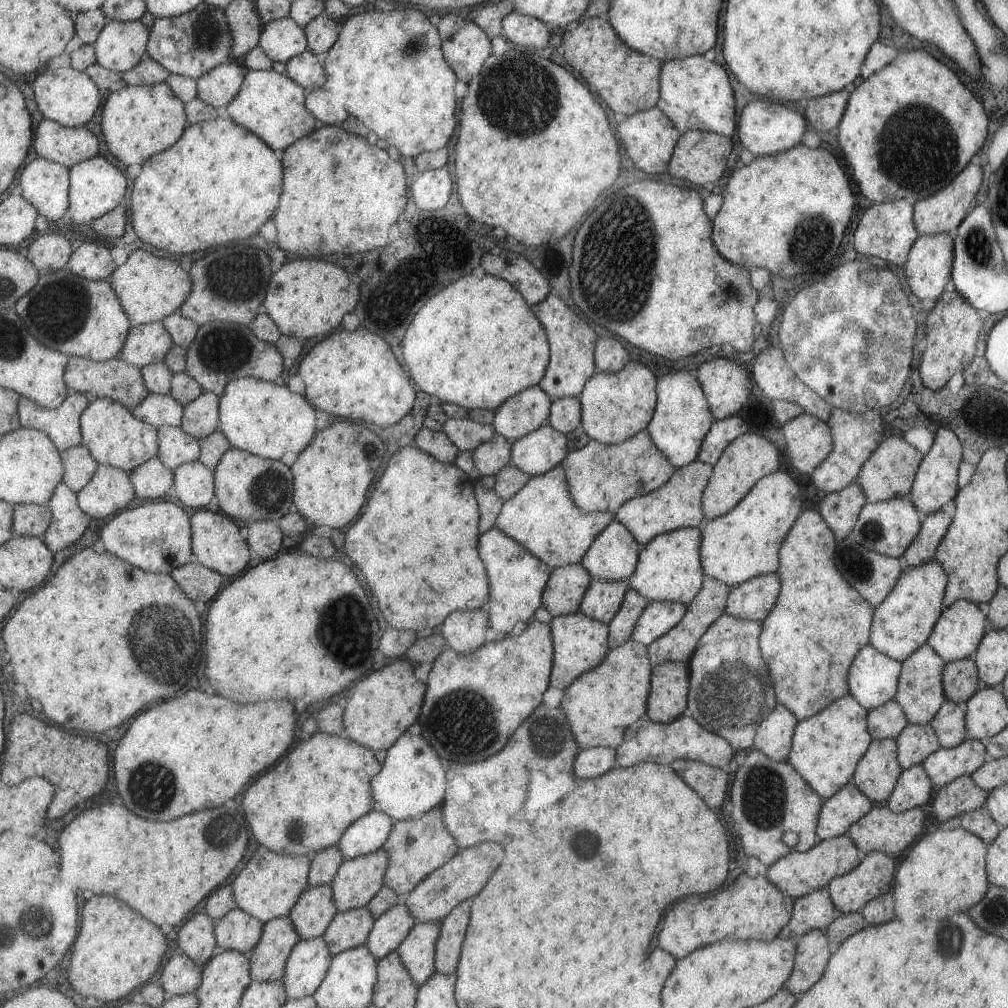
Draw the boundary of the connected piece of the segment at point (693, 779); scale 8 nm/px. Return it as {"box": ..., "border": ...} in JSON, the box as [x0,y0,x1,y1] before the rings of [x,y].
{"box":[670,760,729,811],"border":[[[674,760],[670,767],[685,780],[687,786],[691,786],[707,806],[719,811],[719,806],[725,800],[727,794],[727,782],[729,776],[727,772],[717,767],[703,764],[699,761]]]}

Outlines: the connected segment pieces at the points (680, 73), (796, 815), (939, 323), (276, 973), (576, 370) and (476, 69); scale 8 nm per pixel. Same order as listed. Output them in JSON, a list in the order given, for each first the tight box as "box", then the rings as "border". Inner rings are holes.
[{"box":[656,55,736,137],"border":[[[693,55],[662,63],[659,73],[659,100],[656,108],[659,108],[669,118],[669,122],[679,135],[684,134],[687,130],[699,130],[716,133],[723,137],[733,136],[736,128],[735,102],[727,72],[721,65],[705,60],[703,55]]]},{"box":[729,748,822,865],"border":[[[755,748],[745,752],[731,782],[729,798],[732,802],[733,822],[739,824],[739,840],[747,857],[755,856],[759,862],[771,865],[791,851],[809,850],[821,841],[816,836],[816,822],[822,798],[799,776],[785,760],[775,762]],[[785,832],[797,835],[794,846],[786,846],[781,840]]]},{"box":[917,291,984,392],"border":[[[956,291],[943,292],[935,302],[933,309],[928,312],[926,319],[926,324],[924,326],[926,348],[921,354],[920,364],[917,370],[923,386],[927,386],[929,390],[935,392],[939,390],[941,386],[944,387],[946,382],[955,372],[963,372],[963,370],[965,370],[971,363],[971,360],[975,357],[976,343],[979,337],[979,332],[983,327],[984,320],[979,318],[977,310],[975,310],[969,302],[966,302],[961,298]]]},{"box":[250,916,302,982],"border":[[[290,916],[267,922],[263,938],[250,957],[254,981],[275,982],[283,979],[291,952],[300,941],[302,938]]]},{"box":[532,296,597,401],"border":[[[550,296],[539,305],[532,307],[543,327],[547,330],[551,346],[551,362],[546,377],[540,386],[551,396],[552,401],[559,398],[576,397],[583,394],[586,382],[597,371],[595,367],[594,348],[595,332],[583,322],[583,318],[571,310],[561,296]]]},{"box":[438,13,493,82],"border":[[[452,13],[440,19],[438,29],[447,62],[459,80],[471,82],[481,74],[483,62],[493,54],[490,35],[478,23]]]}]

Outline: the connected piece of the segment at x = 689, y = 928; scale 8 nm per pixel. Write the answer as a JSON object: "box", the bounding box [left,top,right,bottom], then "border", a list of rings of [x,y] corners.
{"box":[659,874,794,960],"border":[[[741,874],[725,890],[701,898],[693,902],[681,900],[677,902],[663,918],[663,928],[659,930],[659,948],[671,954],[675,960],[684,959],[695,949],[706,947],[721,940],[734,941],[770,941],[778,936],[778,932],[789,922],[794,900],[784,895],[774,884],[771,884],[766,877],[757,875],[755,878]]]}

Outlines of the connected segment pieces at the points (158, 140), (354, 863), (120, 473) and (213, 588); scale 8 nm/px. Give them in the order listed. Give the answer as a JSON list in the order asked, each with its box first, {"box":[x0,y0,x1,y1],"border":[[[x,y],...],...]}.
[{"box":[102,83,187,166],"border":[[[168,83],[128,85],[111,93],[103,108],[102,131],[106,144],[126,166],[143,166],[155,154],[169,150],[183,137],[187,126],[186,104]]]},{"box":[333,848,390,912],"border":[[[385,848],[367,856],[347,859],[333,880],[335,906],[339,912],[368,907],[386,885],[390,855]]]},{"box":[78,465,138,519],"border":[[[101,465],[93,481],[78,496],[83,511],[94,519],[117,515],[138,497],[131,473],[110,465]]]},{"box":[173,560,225,604],"border":[[[195,560],[176,569],[173,576],[187,596],[196,604],[210,602],[216,598],[225,580],[219,572]]]}]

